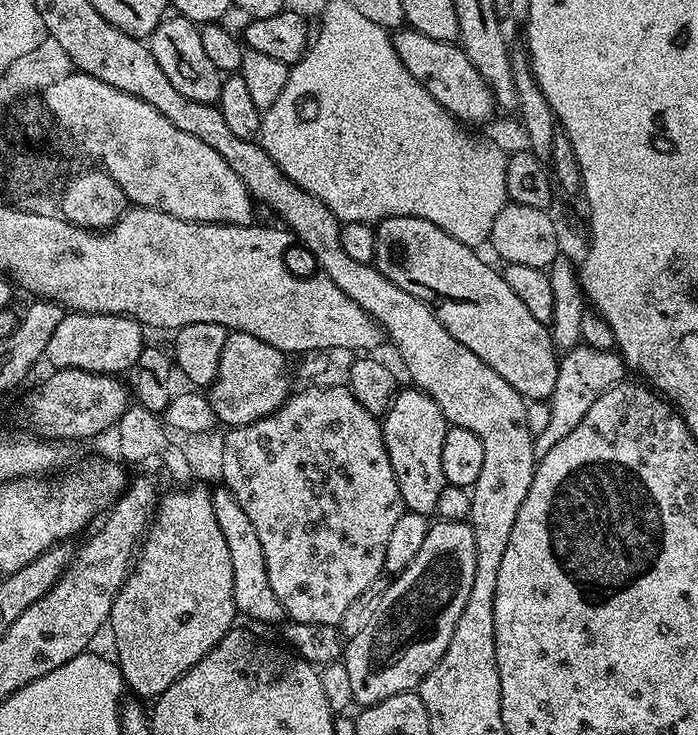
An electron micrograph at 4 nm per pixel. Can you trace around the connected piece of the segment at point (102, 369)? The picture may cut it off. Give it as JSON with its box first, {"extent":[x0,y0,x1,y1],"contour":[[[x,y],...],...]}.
{"extent":[46,312,146,374],"contour":[[[68,312],[54,329],[46,360],[56,370],[77,368],[101,374],[124,374],[132,369],[134,362],[138,362],[138,354],[142,354],[146,347],[144,332],[140,323],[129,316]]]}

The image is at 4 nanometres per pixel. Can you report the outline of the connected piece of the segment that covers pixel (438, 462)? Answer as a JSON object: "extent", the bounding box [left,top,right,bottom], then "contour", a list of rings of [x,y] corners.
{"extent":[382,386,450,516],"contour":[[[415,386],[397,391],[392,397],[388,411],[382,417],[384,429],[384,445],[390,458],[390,466],[394,466],[394,478],[398,482],[398,494],[402,494],[402,502],[409,513],[416,516],[428,516],[436,512],[438,496],[445,486],[442,474],[442,446],[446,442],[446,434],[450,427],[442,414],[438,402],[421,392]]]}

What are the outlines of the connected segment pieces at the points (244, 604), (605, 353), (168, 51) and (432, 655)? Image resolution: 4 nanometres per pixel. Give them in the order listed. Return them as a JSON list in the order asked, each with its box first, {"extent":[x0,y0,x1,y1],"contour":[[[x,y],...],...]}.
[{"extent":[212,486,285,625],"contour":[[[223,486],[212,492],[214,502],[214,518],[218,518],[218,527],[226,538],[226,546],[230,549],[230,566],[234,566],[234,602],[237,613],[241,617],[249,616],[260,624],[279,625],[285,619],[282,602],[274,590],[270,590],[270,578],[266,578],[266,554],[262,554],[262,542],[258,542],[258,534],[250,523],[246,510],[238,506],[238,500],[230,490]]]},{"extent":[533,344,627,457],"contour":[[[579,344],[571,350],[565,351],[559,359],[558,379],[554,386],[554,394],[550,397],[551,408],[550,421],[546,428],[533,439],[536,456],[542,457],[549,452],[550,448],[566,438],[571,430],[586,416],[590,406],[606,390],[624,379],[627,364],[617,351],[611,349],[594,348],[585,344]]]},{"extent":[146,14,222,104],"contour":[[[179,14],[165,15],[159,26],[152,31],[152,35],[147,37],[146,43],[154,54],[154,62],[162,66],[162,74],[166,74],[171,84],[181,94],[186,94],[186,98],[203,104],[216,104],[219,101],[222,73],[206,55],[197,25],[191,24],[185,16]]]},{"extent":[342,519,478,706],"contour":[[[441,519],[438,524],[424,536],[424,541],[420,544],[420,549],[416,552],[416,557],[405,566],[400,572],[400,577],[393,579],[388,585],[385,593],[382,594],[377,602],[377,610],[374,616],[369,620],[363,621],[359,625],[360,628],[352,636],[352,641],[347,641],[346,647],[342,652],[342,663],[346,666],[346,674],[350,674],[350,690],[352,691],[352,699],[357,705],[367,706],[377,704],[386,698],[390,698],[394,694],[402,694],[419,689],[420,684],[426,678],[426,674],[430,674],[430,670],[434,670],[434,666],[442,658],[442,654],[446,654],[446,646],[450,646],[450,637],[454,635],[454,626],[458,622],[458,617],[462,614],[462,609],[466,606],[466,597],[470,594],[470,586],[474,582],[474,566],[478,562],[478,550],[474,544],[474,530],[471,523],[467,519],[458,521],[448,521]]]}]

